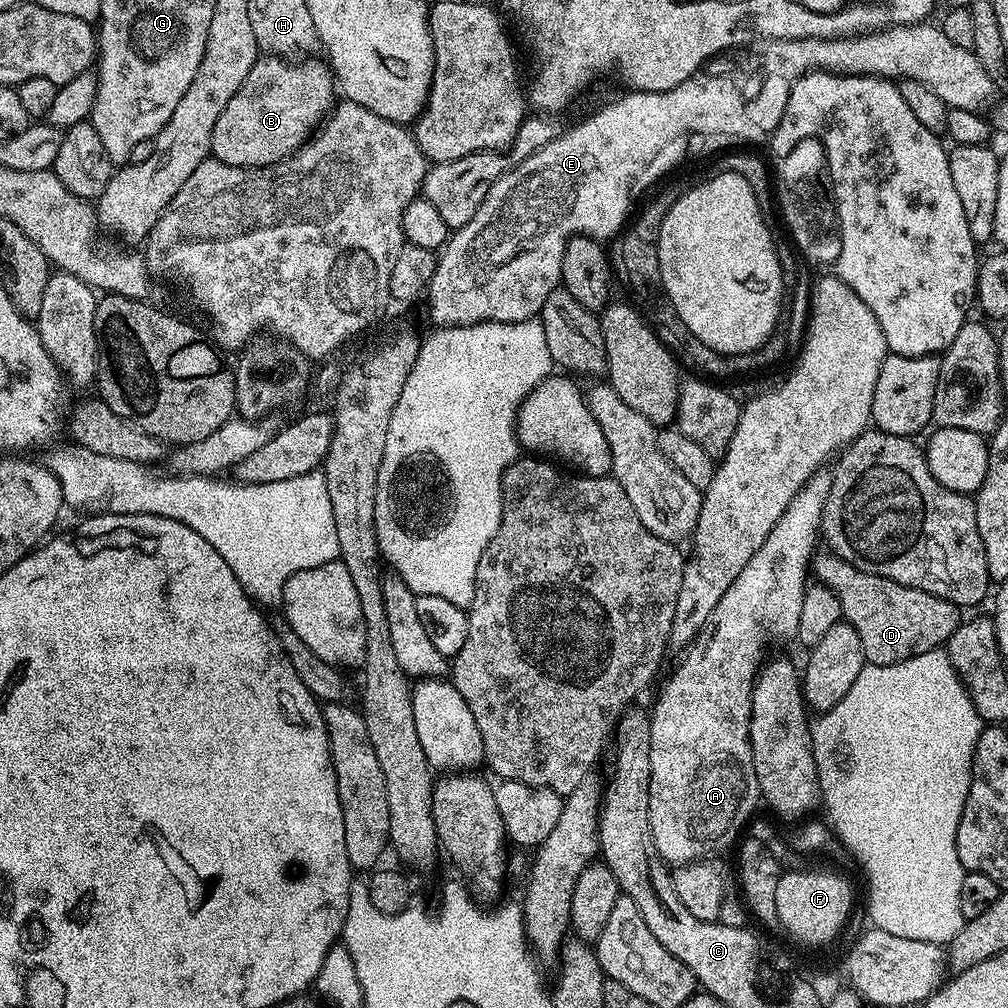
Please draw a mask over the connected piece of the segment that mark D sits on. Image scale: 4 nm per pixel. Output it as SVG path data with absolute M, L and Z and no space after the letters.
M822 552L810 565L811 575L838 598L841 617L854 626L854 630L858 630L858 638L862 638L867 663L896 664L911 656L926 654L931 648L947 645L954 630L961 624L961 609L949 600L917 588L907 588L885 576L860 572L835 552Z

